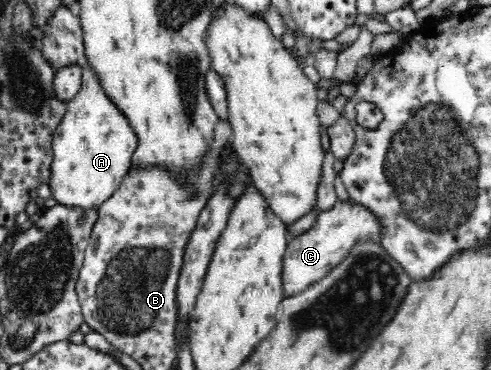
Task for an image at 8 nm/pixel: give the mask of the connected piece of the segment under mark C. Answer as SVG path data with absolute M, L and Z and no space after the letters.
M338 200L329 210L317 211L311 228L299 236L290 238L283 253L280 272L283 298L298 295L309 285L323 278L323 275L346 257L348 250L357 241L371 239L380 242L379 227L376 218L363 205L351 203L350 200Z

